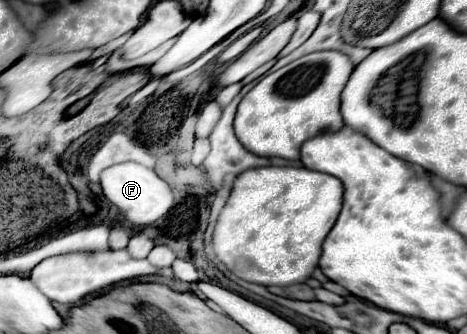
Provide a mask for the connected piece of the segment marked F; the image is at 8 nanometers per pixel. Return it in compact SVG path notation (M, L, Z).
M119 163L105 169L101 173L101 189L105 199L119 209L125 221L137 227L151 225L173 209L173 193L169 185L153 169L147 169L139 163Z

